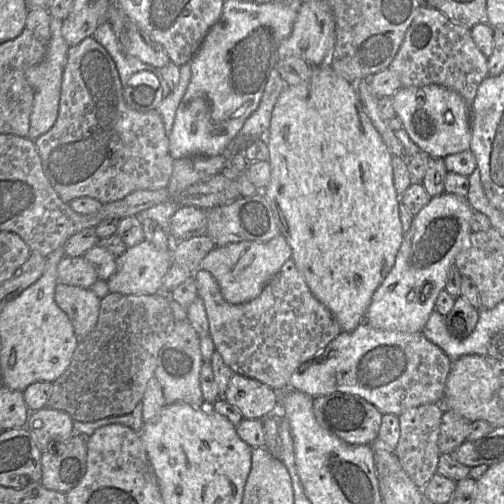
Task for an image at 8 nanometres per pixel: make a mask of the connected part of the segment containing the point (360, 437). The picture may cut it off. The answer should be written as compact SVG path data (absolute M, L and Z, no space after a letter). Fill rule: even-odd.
M335 392L313 398L317 422L326 430L351 445L370 445L377 440L383 414L371 403L355 395Z

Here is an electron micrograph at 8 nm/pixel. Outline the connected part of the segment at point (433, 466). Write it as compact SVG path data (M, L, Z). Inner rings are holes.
M426 404L410 408L398 418L400 423L400 438L395 455L410 479L419 487L424 488L437 472L439 457L438 447L440 428L444 408L440 404Z

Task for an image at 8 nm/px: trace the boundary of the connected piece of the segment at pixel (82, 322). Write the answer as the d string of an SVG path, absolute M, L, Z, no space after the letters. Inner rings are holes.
M57 283L54 298L72 322L78 341L95 328L101 299L90 288Z

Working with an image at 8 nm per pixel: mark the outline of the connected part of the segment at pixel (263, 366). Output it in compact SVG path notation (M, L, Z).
M291 258L257 298L244 304L228 303L208 271L198 269L193 277L206 310L209 334L225 364L234 373L256 379L276 391L290 388L292 374L322 353L342 332L333 314L310 291Z

